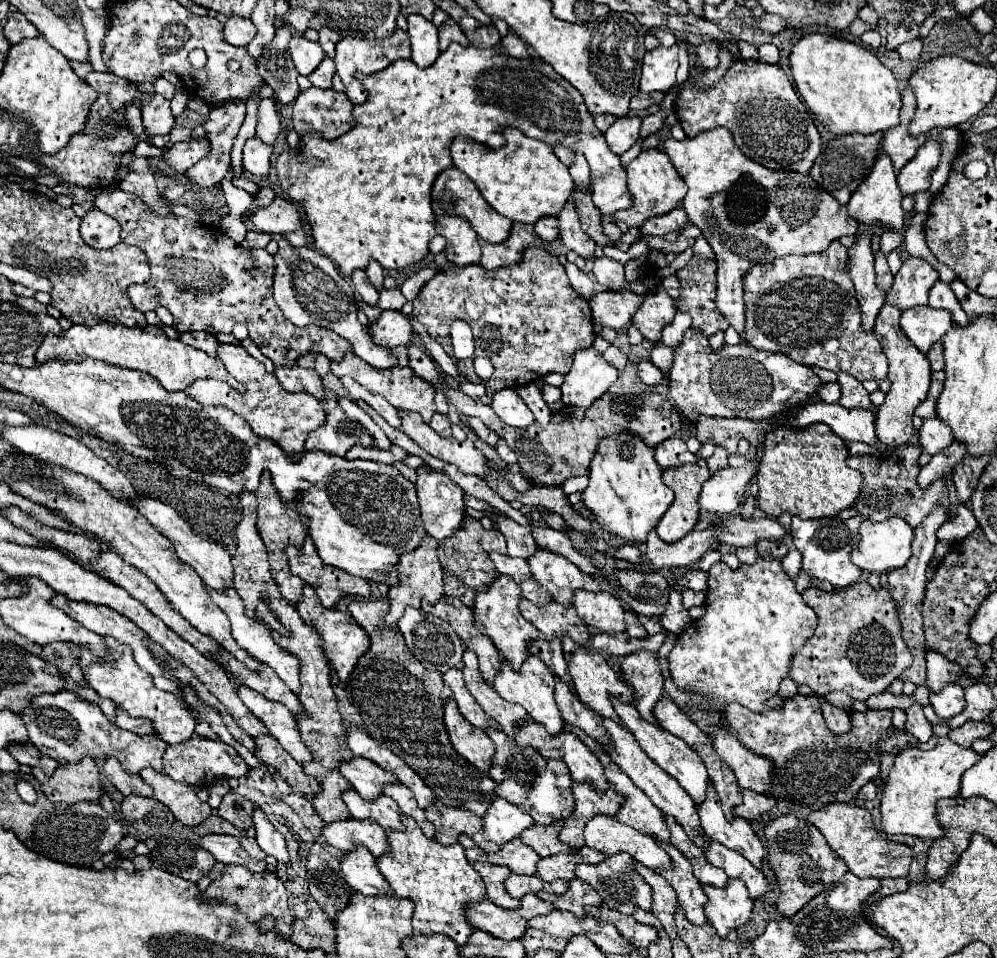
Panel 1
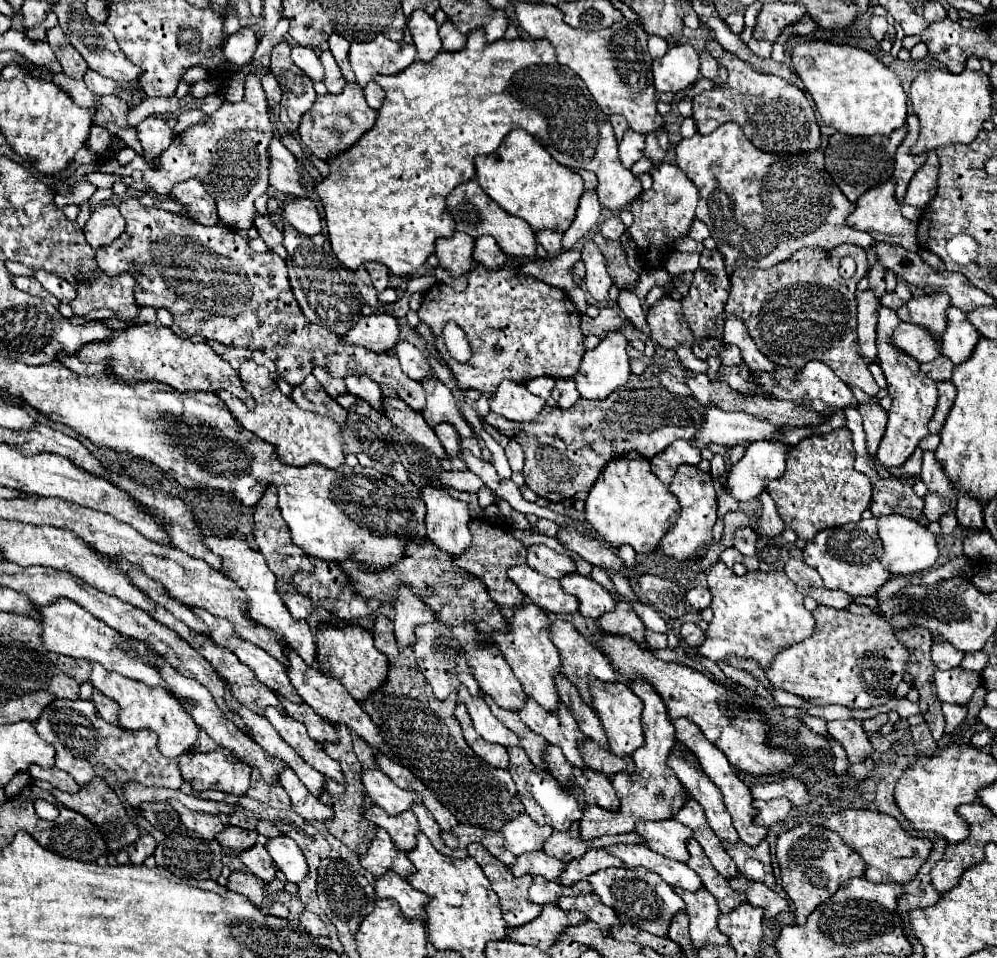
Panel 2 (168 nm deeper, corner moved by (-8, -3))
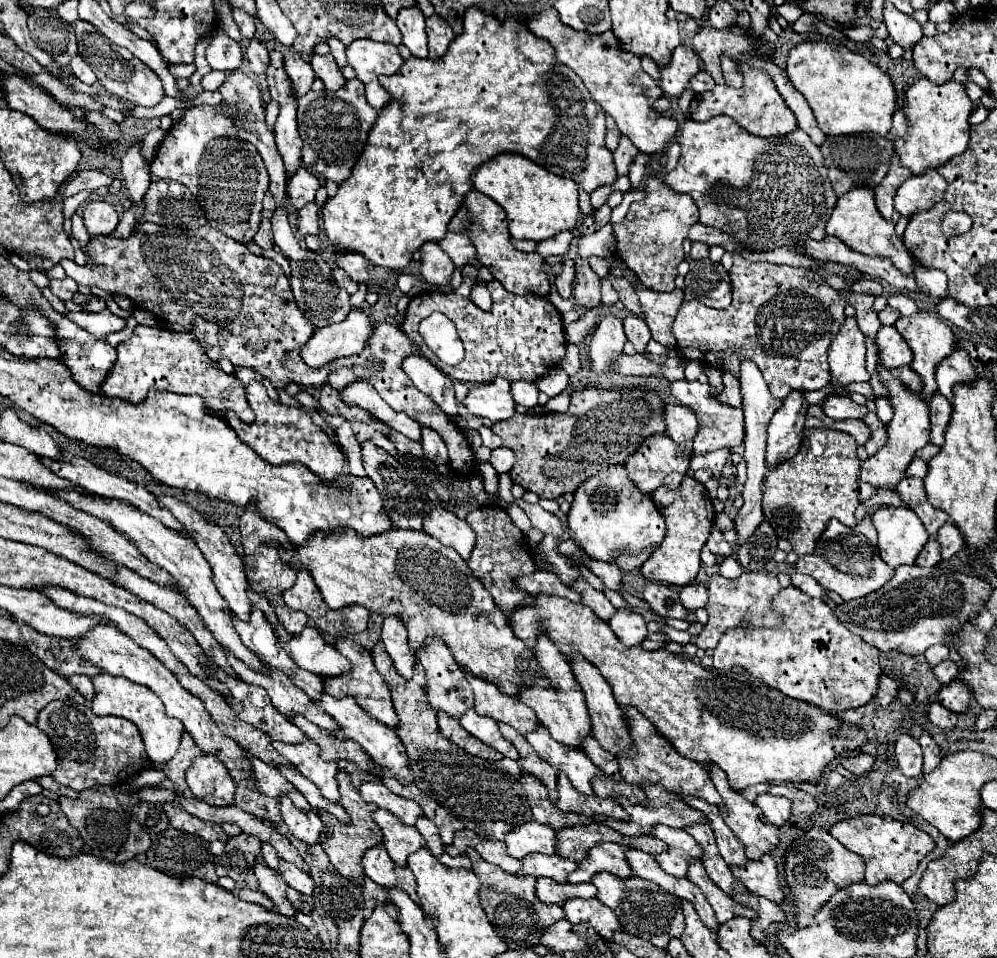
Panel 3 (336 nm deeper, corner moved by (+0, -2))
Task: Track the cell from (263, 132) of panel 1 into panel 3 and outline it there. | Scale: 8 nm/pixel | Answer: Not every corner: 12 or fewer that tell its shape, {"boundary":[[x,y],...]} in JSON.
{"boundary":[[259,36],[245,54],[255,76],[263,78],[269,68],[269,50]]}

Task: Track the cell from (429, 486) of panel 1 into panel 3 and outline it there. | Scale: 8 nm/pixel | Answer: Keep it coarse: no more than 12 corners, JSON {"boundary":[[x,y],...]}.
{"boundary":[[443,506],[423,518],[423,532],[457,550],[463,560],[475,534]]}

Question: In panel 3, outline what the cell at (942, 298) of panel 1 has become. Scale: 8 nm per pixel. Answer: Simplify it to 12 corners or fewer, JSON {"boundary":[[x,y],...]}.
{"boundary":[[955,346],[937,364],[939,392],[953,398],[955,384],[975,378],[967,350]]}

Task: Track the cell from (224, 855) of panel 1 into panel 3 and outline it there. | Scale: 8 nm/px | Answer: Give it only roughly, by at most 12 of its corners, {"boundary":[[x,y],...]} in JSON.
{"boundary":[[261,854],[253,872],[259,890],[273,900],[285,916],[293,916],[285,898],[287,882],[277,870],[265,864]]}

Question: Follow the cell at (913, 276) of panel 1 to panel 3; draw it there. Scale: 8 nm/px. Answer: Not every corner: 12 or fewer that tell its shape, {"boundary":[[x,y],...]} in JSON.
{"boundary":[[935,312],[901,316],[899,334],[913,350],[911,368],[927,398],[937,390],[935,366],[955,334]]}

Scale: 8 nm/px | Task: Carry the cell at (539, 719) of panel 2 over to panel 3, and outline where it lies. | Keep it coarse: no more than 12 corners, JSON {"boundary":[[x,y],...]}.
{"boundary":[[539,722],[525,734],[535,752],[571,784],[593,794],[601,770],[579,748],[551,738]]}

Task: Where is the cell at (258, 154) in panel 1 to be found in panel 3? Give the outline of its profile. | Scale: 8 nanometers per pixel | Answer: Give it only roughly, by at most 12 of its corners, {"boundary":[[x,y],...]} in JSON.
{"boundary":[[299,166],[287,178],[287,196],[299,210],[315,200],[319,178]]}

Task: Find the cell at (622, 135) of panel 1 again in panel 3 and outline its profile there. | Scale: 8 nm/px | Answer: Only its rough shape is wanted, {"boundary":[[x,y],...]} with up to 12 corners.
{"boundary":[[621,136],[613,152],[615,168],[629,174],[629,164],[637,156],[637,148],[627,136]]}

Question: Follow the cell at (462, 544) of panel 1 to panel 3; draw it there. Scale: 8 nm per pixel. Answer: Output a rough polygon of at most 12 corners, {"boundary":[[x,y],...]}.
{"boundary":[[499,506],[467,516],[477,534],[467,566],[511,614],[513,578],[535,572],[523,532]]}

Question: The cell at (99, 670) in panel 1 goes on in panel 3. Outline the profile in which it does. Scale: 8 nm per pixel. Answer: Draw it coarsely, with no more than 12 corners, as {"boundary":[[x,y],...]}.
{"boundary":[[107,672],[91,680],[95,716],[127,718],[157,766],[175,756],[183,724],[149,688]]}

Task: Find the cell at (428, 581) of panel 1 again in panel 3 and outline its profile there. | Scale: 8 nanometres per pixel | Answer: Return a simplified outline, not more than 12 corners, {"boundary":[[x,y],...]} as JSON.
{"boundary":[[385,616],[381,640],[397,672],[411,678],[415,656],[399,616]]}

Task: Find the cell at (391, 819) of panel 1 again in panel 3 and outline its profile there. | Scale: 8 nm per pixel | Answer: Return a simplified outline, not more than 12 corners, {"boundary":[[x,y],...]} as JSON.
{"boundary":[[375,810],[383,846],[397,866],[425,846],[415,826]]}

